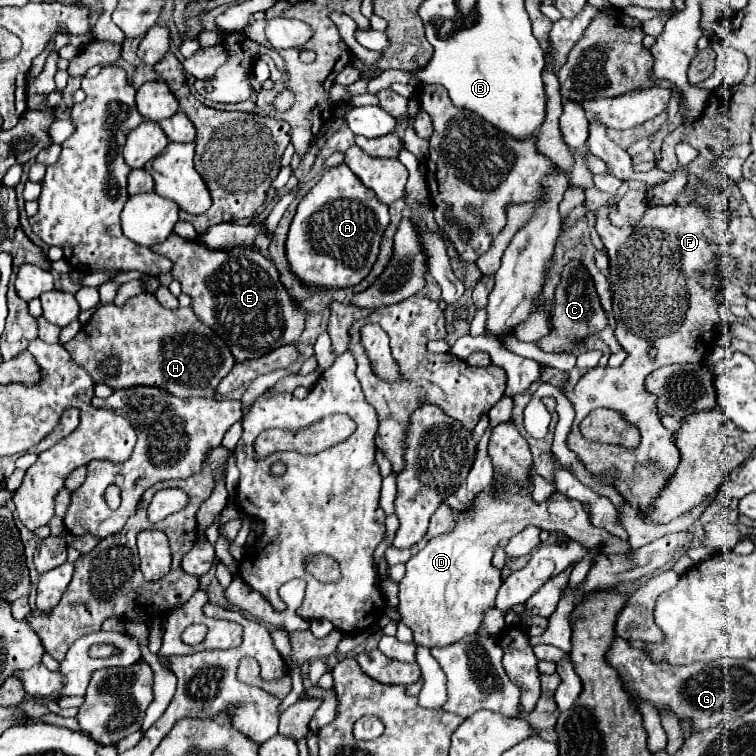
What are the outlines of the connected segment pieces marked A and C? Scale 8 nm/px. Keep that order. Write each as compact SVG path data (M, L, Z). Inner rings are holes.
M340 163L328 169L298 203L286 241L290 267L310 285L356 285L370 273L388 223L388 207L380 203L376 195L360 183L360 179L356 179L346 163Z
M570 259L564 265L560 283L554 291L554 309L552 309L548 323L550 323L548 335L544 335L540 341L536 341L536 345L546 353L570 353L584 339L600 333L608 325L608 317L602 309L594 281L592 281L588 269L582 265L582 261Z

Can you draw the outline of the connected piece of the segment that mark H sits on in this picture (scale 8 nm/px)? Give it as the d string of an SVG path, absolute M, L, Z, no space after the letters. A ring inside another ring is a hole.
M142 293L126 301L124 307L116 307L114 303L96 309L90 323L82 325L82 329L76 333L72 341L68 341L66 351L70 357L92 377L94 383L104 383L112 389L126 389L126 387L156 387L164 389L170 395L176 395L180 399L188 397L214 397L216 387L220 381L230 373L234 367L234 357L228 349L228 345L200 319L194 315L190 307L178 307L178 309L166 309L162 307L154 295Z

